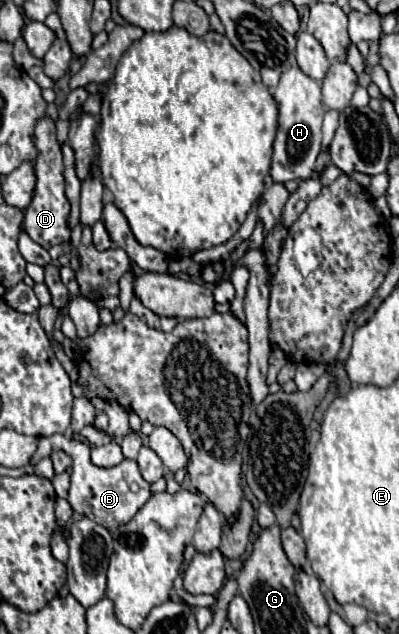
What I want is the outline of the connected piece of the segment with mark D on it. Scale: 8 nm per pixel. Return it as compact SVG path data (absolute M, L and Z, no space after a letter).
M43 118L37 122L35 128L35 146L39 150L39 156L35 160L35 174L37 174L37 186L31 204L25 208L25 222L23 228L43 248L51 248L55 244L65 244L71 238L71 230L67 226L69 216L69 202L65 198L65 180L63 180L63 154L61 146L55 138L55 122L51 118Z

